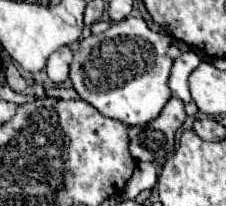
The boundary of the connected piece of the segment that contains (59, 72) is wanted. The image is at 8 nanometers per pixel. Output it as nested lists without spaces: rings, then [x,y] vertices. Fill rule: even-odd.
[[[61,47],[57,49],[49,61],[47,61],[47,77],[55,83],[55,85],[61,85],[69,79],[69,65],[73,61],[73,53],[71,53],[71,47]]]

